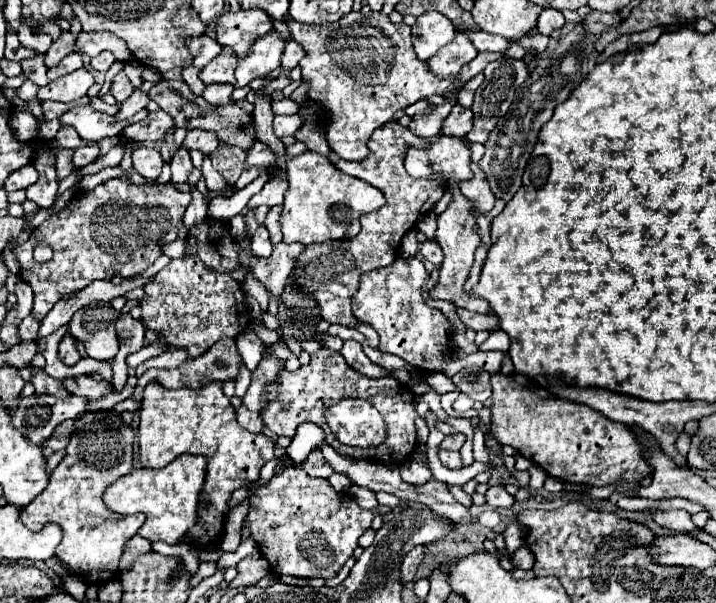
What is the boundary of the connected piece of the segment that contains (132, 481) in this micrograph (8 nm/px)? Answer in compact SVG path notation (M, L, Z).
M180 455L170 465L162 469L146 469L138 467L126 477L120 477L104 491L104 499L108 509L142 509L146 515L146 521L140 529L140 535L152 543L166 541L170 545L180 543L188 531L198 521L198 499L200 491L204 487L204 475L206 475L208 459L204 455Z

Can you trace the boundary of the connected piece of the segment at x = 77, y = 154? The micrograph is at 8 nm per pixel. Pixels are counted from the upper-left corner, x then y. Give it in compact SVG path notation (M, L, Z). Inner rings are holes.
M94 143L94 145L90 145L90 147L80 147L80 149L74 151L72 163L74 163L74 167L84 167L84 165L88 165L88 163L94 163L96 157L98 157L98 153L100 153L98 143Z

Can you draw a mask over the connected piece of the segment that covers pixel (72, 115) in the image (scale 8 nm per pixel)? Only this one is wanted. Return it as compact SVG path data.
M82 105L82 107L68 109L64 115L58 117L58 121L60 121L62 125L74 127L82 139L100 141L102 137L120 133L126 126L146 118L148 114L149 112L144 108L130 119L116 121L114 116L92 111L88 105Z

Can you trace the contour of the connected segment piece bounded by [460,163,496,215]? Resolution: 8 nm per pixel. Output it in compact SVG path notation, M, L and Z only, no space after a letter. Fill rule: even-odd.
M472 163L472 171L474 171L474 177L470 181L464 181L460 185L460 189L462 189L462 193L466 193L468 199L472 199L472 203L478 209L478 215L486 215L488 211L492 211L496 197L490 189L490 185L486 181L486 175L482 173L480 165Z

